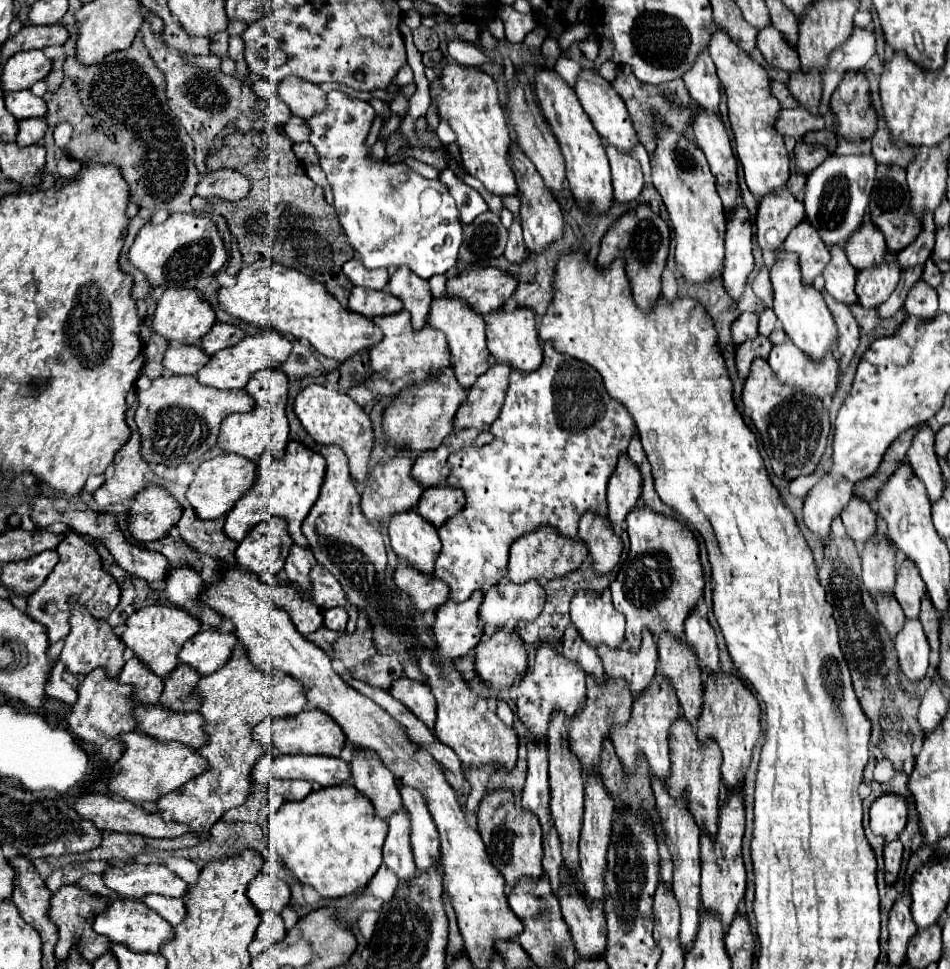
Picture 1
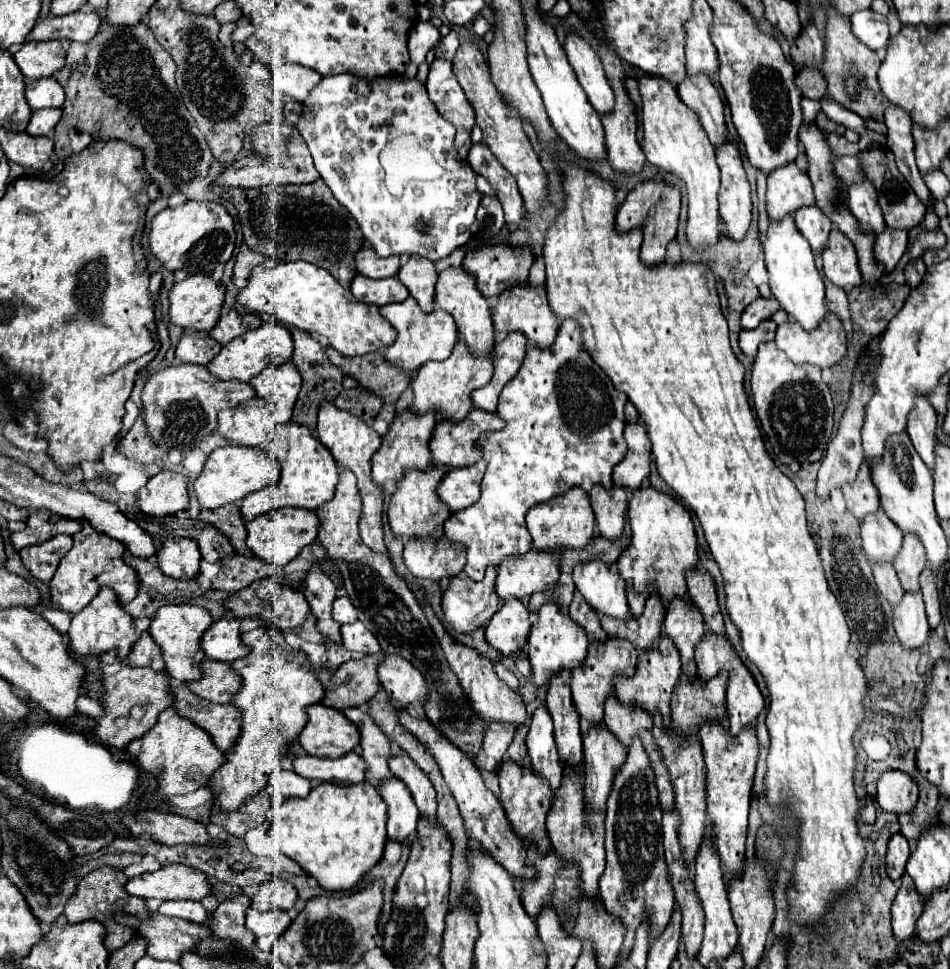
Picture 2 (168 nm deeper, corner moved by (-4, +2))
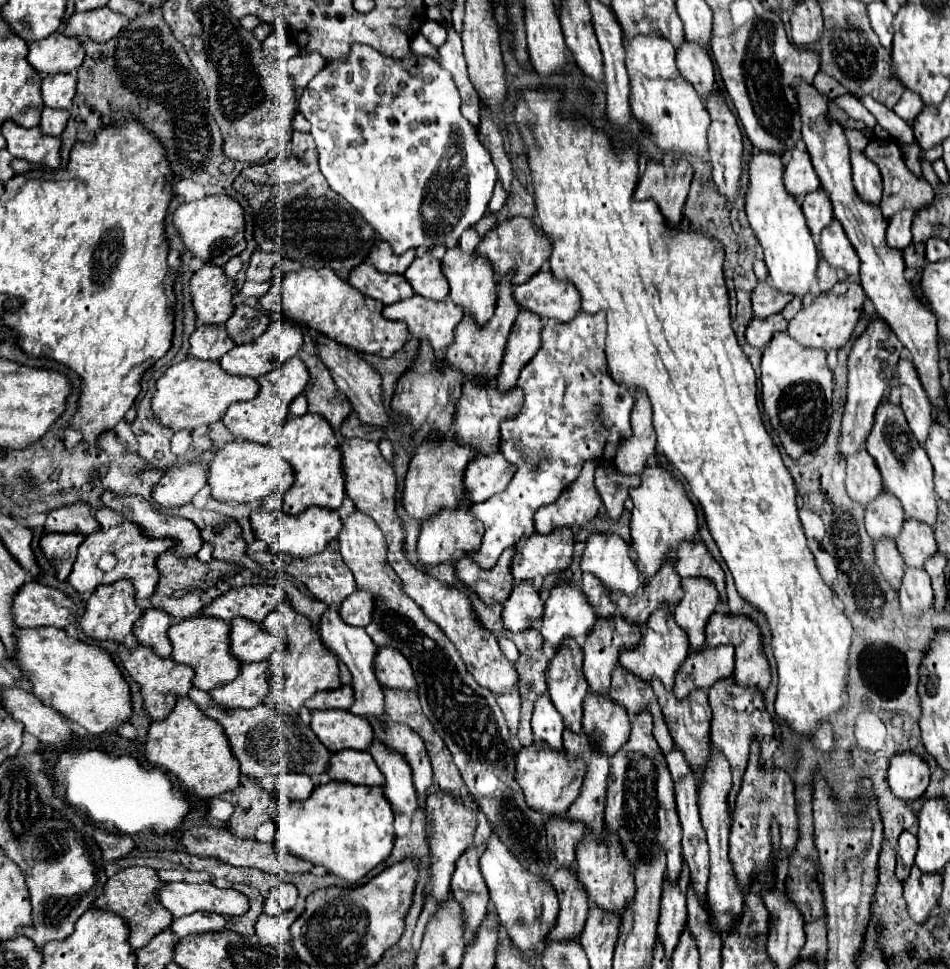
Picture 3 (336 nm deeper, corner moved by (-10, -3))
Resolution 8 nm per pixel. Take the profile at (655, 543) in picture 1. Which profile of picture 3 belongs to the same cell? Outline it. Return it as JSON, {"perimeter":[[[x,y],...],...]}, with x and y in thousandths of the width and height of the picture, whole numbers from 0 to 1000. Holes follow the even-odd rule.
{"perimeter":[[[680,481],[680,487],[676,487],[676,499],[663,506],[663,514],[667,518],[663,533],[665,574],[672,582],[678,603],[682,603],[682,596],[686,596],[697,582],[703,580],[705,570],[714,570],[718,559],[728,559],[733,555],[733,526],[718,499],[695,481]]]}

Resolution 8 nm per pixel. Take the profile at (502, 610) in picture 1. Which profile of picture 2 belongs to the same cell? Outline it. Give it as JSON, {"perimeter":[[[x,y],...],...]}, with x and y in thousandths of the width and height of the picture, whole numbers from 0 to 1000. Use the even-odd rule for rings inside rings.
{"perimeter":[[[556,569],[547,577],[535,577],[524,585],[522,612],[526,618],[554,618],[564,610],[585,604],[589,595],[589,571]]]}

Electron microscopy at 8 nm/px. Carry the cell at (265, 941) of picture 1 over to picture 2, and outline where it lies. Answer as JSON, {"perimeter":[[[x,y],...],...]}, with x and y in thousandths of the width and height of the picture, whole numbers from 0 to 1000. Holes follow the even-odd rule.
{"perimeter":[[[267,938],[259,940],[259,957],[267,963],[269,977],[280,983],[286,981],[291,969],[303,959],[305,950],[307,948],[301,940],[280,940],[280,942]]]}

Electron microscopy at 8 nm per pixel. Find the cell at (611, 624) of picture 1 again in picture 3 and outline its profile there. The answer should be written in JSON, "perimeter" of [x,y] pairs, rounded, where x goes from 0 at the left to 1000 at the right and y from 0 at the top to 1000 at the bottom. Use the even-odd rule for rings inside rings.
{"perimeter":[[[621,553],[611,586],[613,590],[629,596],[640,611],[655,611],[659,615],[667,615],[676,605],[672,586],[663,576],[663,563],[653,553]]]}

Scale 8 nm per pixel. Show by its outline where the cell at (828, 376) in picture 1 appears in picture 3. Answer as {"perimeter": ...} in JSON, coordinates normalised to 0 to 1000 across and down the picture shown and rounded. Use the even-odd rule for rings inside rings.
{"perimeter":[[[886,289],[874,301],[867,301],[861,308],[857,308],[853,314],[848,314],[832,330],[827,343],[832,349],[836,349],[846,359],[861,359],[867,363],[884,361],[891,357],[891,353],[895,351],[895,347],[901,338],[901,332],[907,324],[907,312],[909,312],[907,295],[901,291],[895,291],[895,289]]]}

